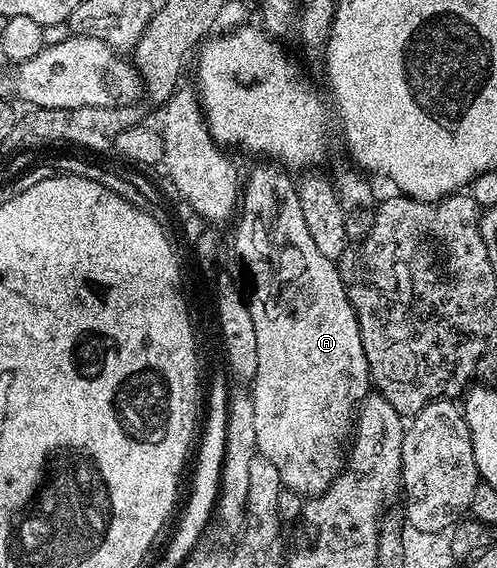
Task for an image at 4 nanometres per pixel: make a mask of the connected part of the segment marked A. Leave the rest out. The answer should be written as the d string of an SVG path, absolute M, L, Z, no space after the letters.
M274 161L259 163L262 164L252 168L247 179L245 176L244 186L240 191L240 214L236 219L238 228L234 231L234 251L242 258L242 267L246 270L245 286L248 288L252 325L256 325L256 373L252 380L256 409L256 445L258 454L272 461L272 465L276 465L276 473L280 473L280 481L287 492L295 491L298 495L313 497L323 495L344 466L344 456L347 454L348 444L356 427L356 416L367 402L366 394L371 394L372 391L368 357L364 353L364 345L360 337L358 314L354 312L346 292L347 280L338 272L339 264L335 260L324 257L324 253L320 253L320 249L316 249L316 245L312 242L312 233L308 233L308 224L304 221L304 209L300 209L300 197L295 180L293 178L290 180L291 172Z

